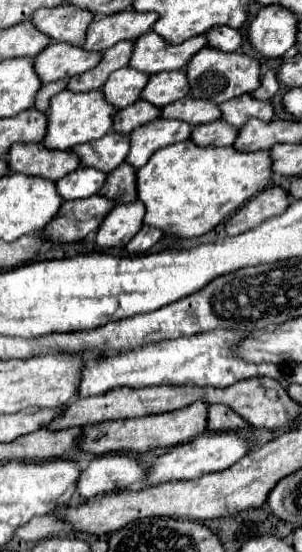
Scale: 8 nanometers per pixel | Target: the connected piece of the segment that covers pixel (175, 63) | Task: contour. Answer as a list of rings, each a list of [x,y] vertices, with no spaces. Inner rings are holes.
[[[147,32],[137,40],[133,40],[133,54],[129,60],[129,68],[135,68],[145,74],[181,70],[191,60],[191,54],[199,52],[203,46],[205,46],[203,36],[189,38],[175,46],[167,46],[163,38]]]

